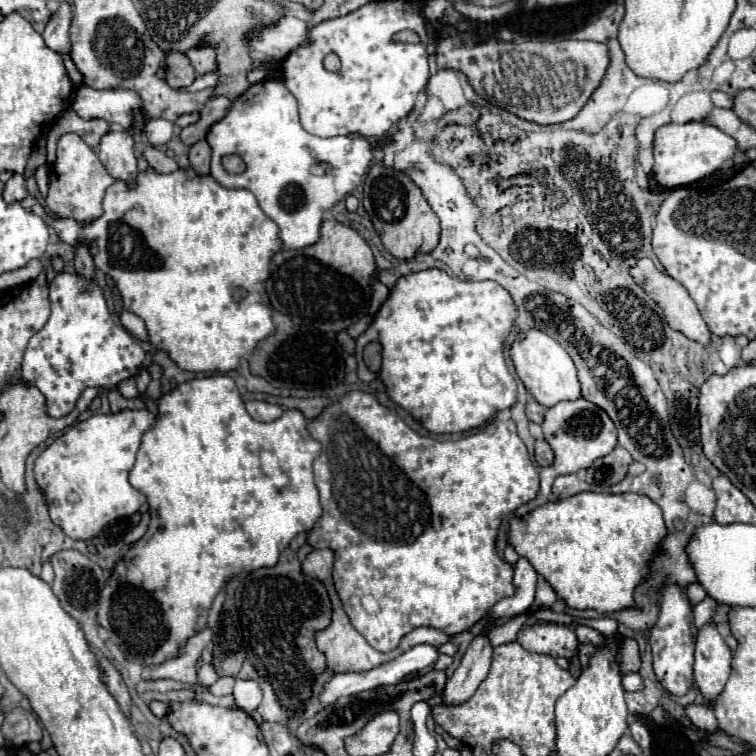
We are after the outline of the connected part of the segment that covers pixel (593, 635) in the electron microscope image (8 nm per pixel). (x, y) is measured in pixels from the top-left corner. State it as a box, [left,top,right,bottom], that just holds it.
[576,625,604,645]

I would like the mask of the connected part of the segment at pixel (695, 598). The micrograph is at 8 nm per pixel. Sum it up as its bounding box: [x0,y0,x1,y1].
[687,583,706,606]

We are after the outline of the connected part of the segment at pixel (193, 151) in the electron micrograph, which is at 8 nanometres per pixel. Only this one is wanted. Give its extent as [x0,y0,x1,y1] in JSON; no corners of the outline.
[190,139,212,175]

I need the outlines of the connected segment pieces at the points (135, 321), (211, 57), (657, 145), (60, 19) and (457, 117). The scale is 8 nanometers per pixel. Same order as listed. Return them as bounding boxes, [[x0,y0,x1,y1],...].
[[120,311,148,341],[188,47,216,75],[654,121,736,189],[42,3,70,55],[444,103,480,125]]

